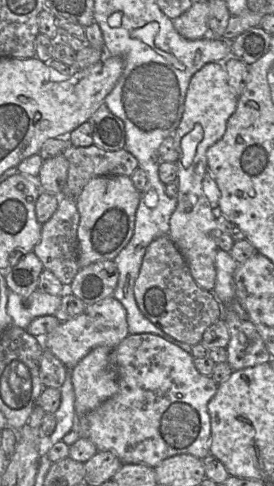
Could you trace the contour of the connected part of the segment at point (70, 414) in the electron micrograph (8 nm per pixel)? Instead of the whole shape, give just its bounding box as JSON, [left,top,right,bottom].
[42,372,76,450]

